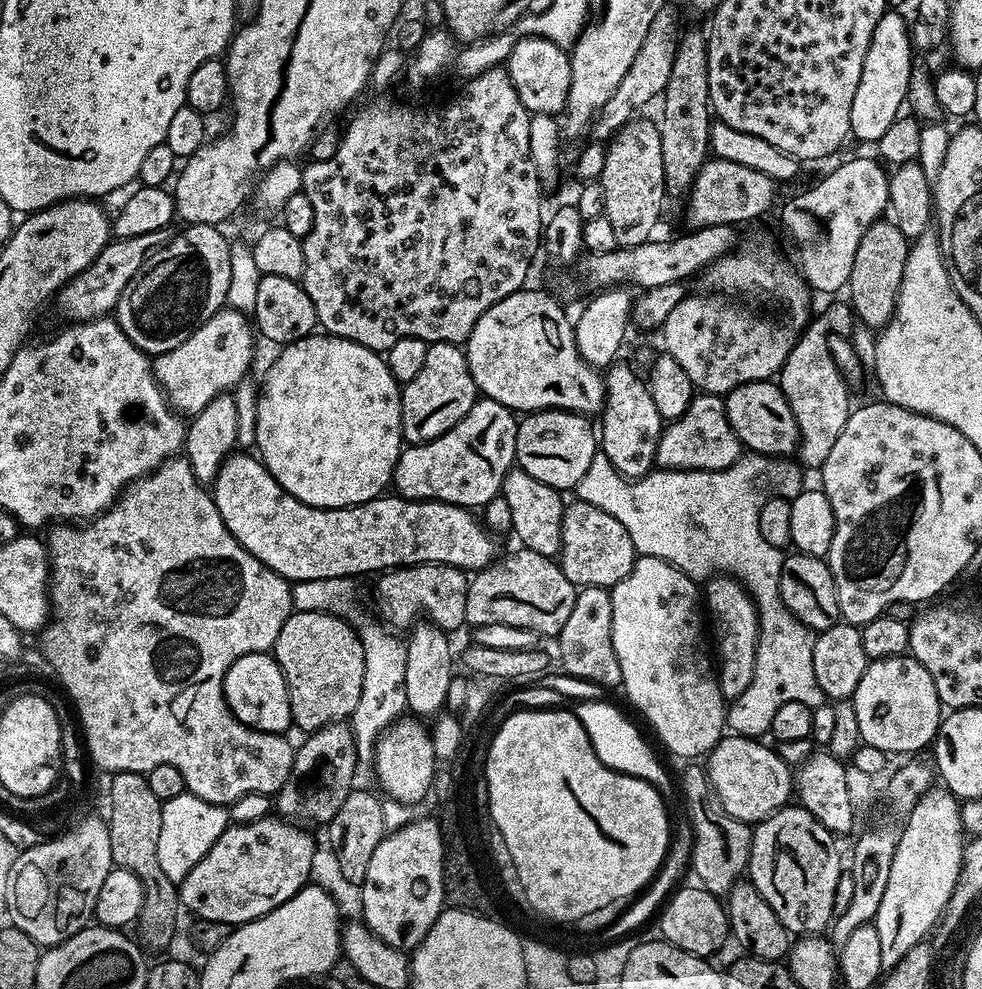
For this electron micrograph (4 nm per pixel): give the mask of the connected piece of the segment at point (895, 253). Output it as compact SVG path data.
M886 218L877 220L863 234L846 285L847 292L850 292L850 307L863 327L882 330L892 321L902 273L909 264L910 248L910 241L905 238L895 221Z

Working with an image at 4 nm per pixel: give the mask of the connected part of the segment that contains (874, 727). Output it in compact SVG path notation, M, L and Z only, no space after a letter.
M910 654L882 658L869 663L862 674L862 682L858 682L858 690L851 699L854 710L858 714L858 730L860 739L865 745L877 747L880 751L896 751L903 754L916 754L919 748L933 743L936 733L940 731L942 705L938 698L938 690L934 690L934 678Z

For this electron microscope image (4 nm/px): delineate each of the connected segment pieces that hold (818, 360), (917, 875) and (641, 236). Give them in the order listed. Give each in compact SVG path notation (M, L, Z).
M824 318L814 321L800 337L795 337L786 362L778 373L780 389L800 431L798 460L805 469L823 469L826 458L830 458L830 450L834 450L834 442L838 442L838 434L842 434L846 426L850 411L850 384L835 364L833 354L830 354L828 334Z
M933 786L926 795L916 803L904 833L894 854L894 866L890 866L890 878L886 882L886 894L882 894L882 902L878 906L875 926L878 939L882 945L882 962L885 969L891 970L895 964L902 962L914 946L925 943L929 939L928 931L937 923L941 923L944 908L950 902L956 885L960 883L960 871L964 865L964 850L966 847L966 833L964 823L960 817L961 801L943 786Z
M654 120L638 121L623 126L609 141L598 179L603 190L604 215L614 229L617 247L621 248L633 248L651 239L666 201L659 125Z

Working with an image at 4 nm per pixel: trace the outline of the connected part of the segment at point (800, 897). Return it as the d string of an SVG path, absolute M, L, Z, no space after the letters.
M785 806L752 828L747 879L766 898L792 934L820 934L834 919L834 896L842 875L837 837L803 806Z

